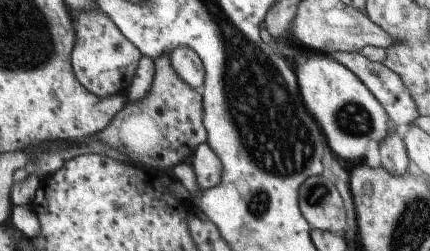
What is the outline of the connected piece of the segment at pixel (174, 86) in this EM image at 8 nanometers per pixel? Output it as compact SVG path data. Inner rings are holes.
M163 53L153 60L156 68L153 84L141 100L128 101L112 118L111 125L107 125L99 133L67 139L70 140L68 144L83 145L98 141L127 155L132 162L160 172L191 159L196 148L208 142L208 130L204 125L203 96L181 78L175 70L171 54Z

